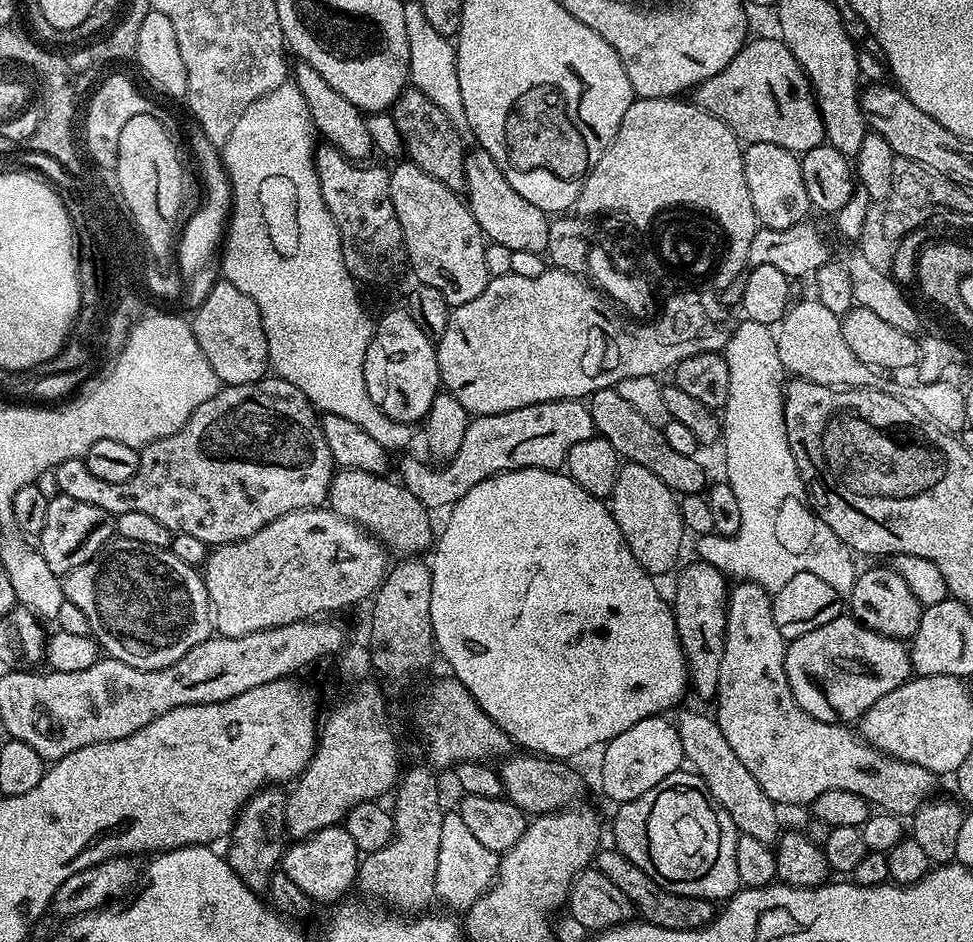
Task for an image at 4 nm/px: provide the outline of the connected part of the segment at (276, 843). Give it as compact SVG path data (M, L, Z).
M265 786L252 795L244 804L243 810L237 814L232 826L230 839L227 841L228 864L246 882L253 892L260 894L268 887L268 879L276 869L281 867L286 847L284 830L284 798L285 793L276 786Z

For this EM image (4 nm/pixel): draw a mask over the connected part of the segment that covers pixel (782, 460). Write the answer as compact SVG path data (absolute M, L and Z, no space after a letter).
M741 319L733 327L732 336L728 339L727 346L722 349L722 355L726 366L730 370L730 394L726 398L722 409L722 445L724 444L724 472L726 482L734 490L735 496L738 497L738 507L742 510L742 526L737 530L736 535L727 538L700 538L695 541L696 552L701 561L706 564L712 564L719 572L724 573L725 577L733 578L740 582L757 584L762 586L769 594L774 594L778 590L782 590L782 586L786 586L786 582L790 582L790 578L794 578L794 574L814 574L817 578L822 578L822 582L834 586L834 590L838 590L842 594L851 593L854 582L858 575L858 567L856 568L857 557L852 549L846 547L838 537L834 534L834 530L830 530L830 526L826 526L826 522L822 522L822 518L816 515L812 510L811 503L805 493L804 483L800 477L798 466L794 462L794 454L790 450L790 442L786 438L786 426L784 425L784 390L786 387L786 373L782 362L778 358L778 346L776 345L776 332L771 327L762 322L754 322L753 320Z

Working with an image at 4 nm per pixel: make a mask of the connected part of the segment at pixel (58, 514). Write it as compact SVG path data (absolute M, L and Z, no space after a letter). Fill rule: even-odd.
M58 495L46 506L46 523L38 537L38 550L46 566L63 578L82 566L82 562L90 562L90 558L103 552L109 540L113 539L115 530L116 521L111 512L90 506L90 502L78 502L78 498Z

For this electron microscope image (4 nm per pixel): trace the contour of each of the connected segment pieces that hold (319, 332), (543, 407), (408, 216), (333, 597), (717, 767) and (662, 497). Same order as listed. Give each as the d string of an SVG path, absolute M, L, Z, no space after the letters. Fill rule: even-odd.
M286 82L282 86L270 90L270 94L255 100L242 114L242 118L238 118L238 123L235 124L230 138L222 146L224 171L227 172L228 180L232 183L232 210L230 223L226 228L226 243L222 248L222 276L223 279L229 280L234 286L238 286L238 290L242 290L242 294L254 298L254 306L258 306L260 317L262 318L262 326L266 330L268 363L275 375L294 386L298 386L298 390L302 390L302 394L306 394L306 398L312 403L313 408L321 413L338 414L350 422L358 422L358 426L362 426L362 430L366 430L367 434L370 434L376 442L387 450L404 448L412 440L413 425L399 424L398 421L391 420L389 416L382 415L380 408L372 401L370 394L366 390L364 359L366 358L366 350L372 341L374 320L373 317L368 317L368 312L364 309L363 302L360 301L359 290L361 291L361 289L358 287L357 281L348 275L344 265L338 226L322 198L322 190L316 173L317 147L318 133L312 127L312 119L310 118L310 110L306 106L306 98L302 98L302 90L298 90L298 86L294 82Z
M555 400L522 406L506 414L478 416L468 421L466 438L454 459L431 468L420 460L404 460L400 464L403 486L429 510L447 509L458 503L478 482L499 472L513 472L523 468L556 470L567 461L570 446L586 442L596 432L589 405L579 400Z
M411 162L397 163L391 169L390 202L394 202L394 214L398 214L402 226L406 260L410 268L412 264L415 279L434 286L450 306L478 298L490 279L486 270L486 237L467 203Z
M327 506L282 514L282 518L274 518L270 526L262 526L258 534L250 534L250 538L233 544L221 544L207 553L202 575L212 606L215 631L220 636L242 638L246 634L310 620L321 614L336 614L332 612L352 608L364 599L365 603L384 583L390 564L387 558L384 545L375 536L354 521L334 514Z
M684 712L680 717L675 717L674 723L678 738L682 742L685 761L691 765L696 775L702 778L705 788L710 790L710 794L714 794L726 814L730 814L737 833L758 838L758 842L775 845L782 831L780 816L776 813L778 805L768 797L766 790L762 790L762 786L758 786L754 774L750 774L746 766L742 766L738 754L734 754L730 742L726 742L715 719L711 715L703 716L700 712Z
M625 463L614 482L610 507L614 522L618 522L618 530L622 530L634 558L647 570L649 576L660 578L663 572L675 566L680 556L680 547L684 544L686 529L677 493L670 491L662 478L650 474L646 466Z

